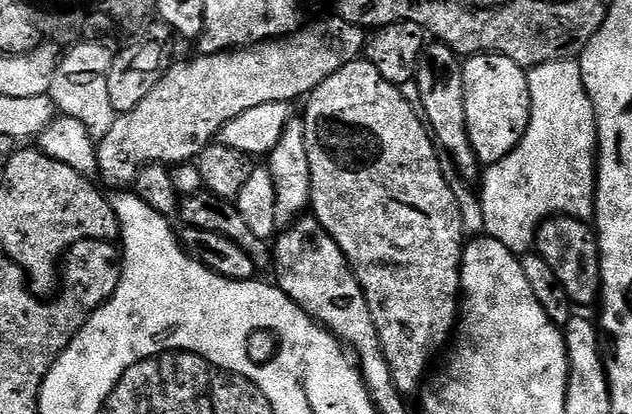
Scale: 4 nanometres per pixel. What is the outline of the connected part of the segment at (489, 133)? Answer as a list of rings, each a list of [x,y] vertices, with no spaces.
[[[477,53],[462,62],[465,83],[465,123],[469,143],[480,166],[501,163],[521,143],[531,118],[528,70],[496,53]]]

